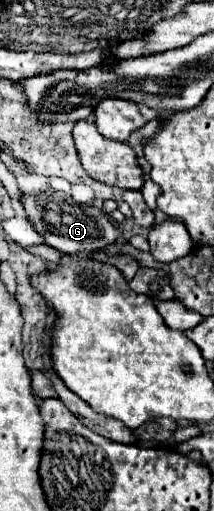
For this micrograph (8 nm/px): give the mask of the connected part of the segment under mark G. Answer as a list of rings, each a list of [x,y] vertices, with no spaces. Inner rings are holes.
[[[45,192],[39,196],[23,196],[23,206],[35,224],[35,230],[45,236],[45,244],[65,252],[65,254],[91,254],[107,244],[113,244],[119,230],[111,218],[95,206],[85,206],[73,202],[71,196],[63,192]]]

